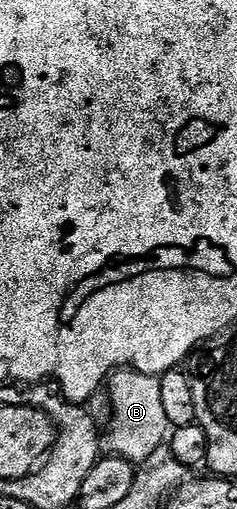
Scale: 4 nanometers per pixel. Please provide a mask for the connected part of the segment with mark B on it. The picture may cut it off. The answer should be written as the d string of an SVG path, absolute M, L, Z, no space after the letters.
M117 369L107 380L106 391L112 404L112 417L102 435L103 450L107 454L122 457L133 465L144 463L146 457L154 453L154 449L165 446L170 435L162 406L162 385L159 378L141 371Z

